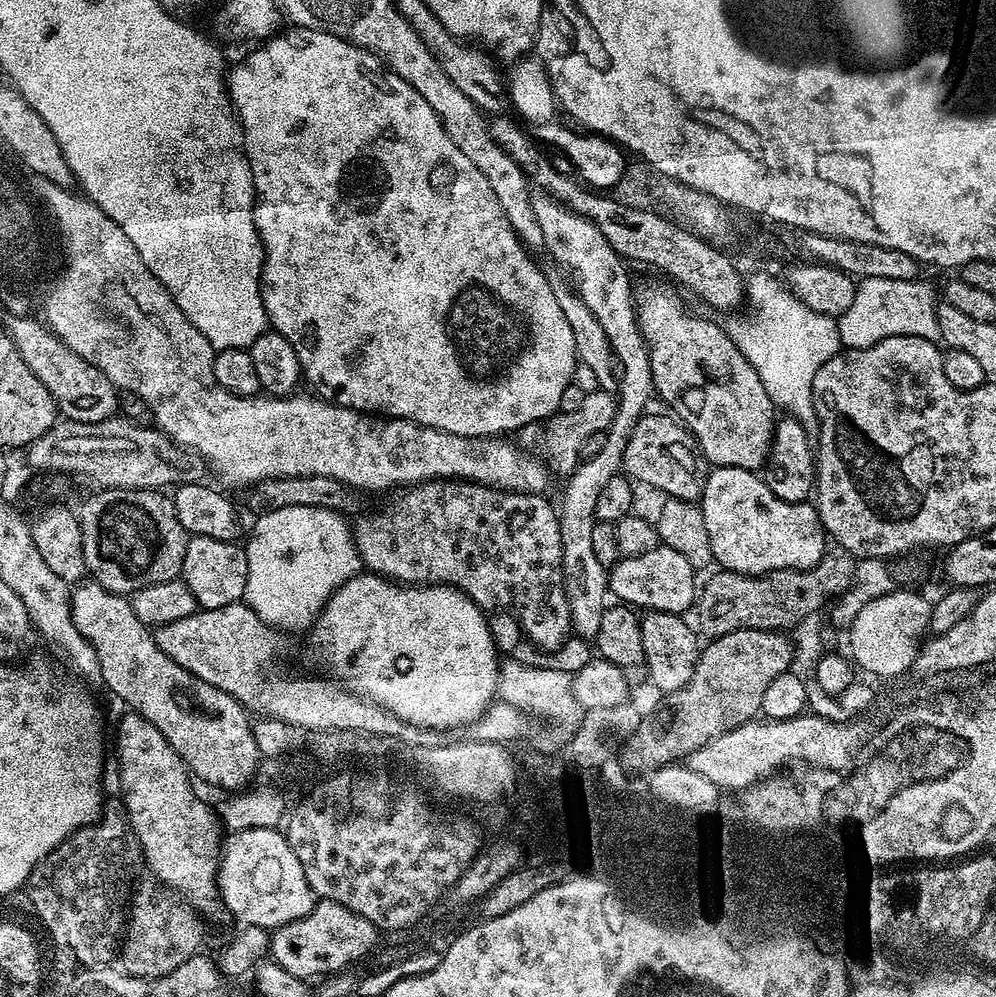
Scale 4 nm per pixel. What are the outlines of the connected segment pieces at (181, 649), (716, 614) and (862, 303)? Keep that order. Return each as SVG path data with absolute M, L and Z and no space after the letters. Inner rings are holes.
M243 602L197 610L190 614L190 618L178 618L178 622L161 625L155 629L154 635L162 654L178 662L178 666L182 666L202 682L218 686L218 690L230 694L249 713L272 717L304 728L307 724L360 724L359 730L364 730L380 728L380 720L384 720L384 716L372 716L372 708L364 708L364 698L337 686L331 679L311 680L308 676L291 676L288 673L288 664L284 661L288 656L285 633L258 618L258 614L254 614L254 610Z
M845 552L825 553L824 557L810 569L783 568L780 571L766 572L760 576L746 576L740 572L718 570L708 582L699 589L694 613L696 612L697 631L705 639L716 639L732 633L736 629L754 628L764 631L783 631L796 625L803 618L818 611L826 602L831 601L849 588L853 577L855 559Z
M870 278L856 284L854 301L847 307L846 313L837 319L839 326L840 343L844 348L869 348L870 345L885 340L888 337L912 336L920 337L932 343L941 341L941 332L938 326L937 303L938 296L932 285L922 283L922 280L904 280L888 278Z

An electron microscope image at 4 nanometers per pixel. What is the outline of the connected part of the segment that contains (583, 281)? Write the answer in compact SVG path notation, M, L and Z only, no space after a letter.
M545 194L533 195L532 213L534 218L538 218L538 226L542 229L543 247L548 248L553 258L560 263L576 268L576 288L582 302L590 306L590 314L598 318L602 330L606 330L606 338L610 338L613 356L622 362L622 370L618 374L620 390L615 393L614 422L604 433L602 450L598 450L594 458L581 459L577 463L576 469L563 481L564 493L560 496L560 504L558 500L564 589L566 602L570 606L572 632L592 642L598 634L599 622L606 607L604 599L609 599L610 596L609 569L598 562L593 550L598 494L602 494L602 486L606 486L606 482L610 482L610 478L614 478L621 471L626 442L635 424L645 414L647 404L654 400L656 387L654 374L650 370L648 344L640 333L634 288L632 292L632 280L628 277L629 265L616 253L614 246L606 242L602 230L594 226L594 222L590 222L582 214L576 214L565 204L559 204L554 197Z

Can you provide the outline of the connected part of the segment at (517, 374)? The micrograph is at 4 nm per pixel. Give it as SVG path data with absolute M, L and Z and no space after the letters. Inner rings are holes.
M288 26L285 32L283 30L277 31L275 35L265 39L261 44L264 45L261 48L254 49L241 64L236 64L233 68L231 65L226 76L226 83L232 106L236 110L236 115L240 117L240 126L244 134L244 154L248 157L248 165L252 171L252 191L254 193L252 217L256 223L256 232L260 235L260 245L264 247L264 267L260 270L260 297L268 315L269 325L275 331L281 332L290 342L290 346L294 346L294 350L300 359L300 371L303 379L305 381L309 380L320 391L317 393L323 399L339 404L341 408L350 408L353 412L361 414L379 414L384 418L412 420L416 424L421 424L423 428L437 428L440 432L449 432L465 438L496 438L499 437L496 436L499 432L516 434L525 424L539 424L547 420L549 416L554 416L561 411L562 394L566 390L566 386L573 383L578 363L574 334L570 331L570 322L566 322L566 314L562 314L562 306L558 306L558 298L554 298L554 290L549 277L547 275L544 277L540 273L539 266L528 257L529 249L525 247L520 237L516 235L516 231L510 226L498 198L494 198L494 190L490 190L490 182L486 182L482 170L478 170L478 166L474 166L474 162L470 162L470 158L466 158L466 154L462 154L462 150L458 150L458 146L454 146L454 142L450 142L450 134L446 134L442 122L434 114L434 110L430 110L430 102L426 102L426 98L422 98L422 94L418 94L418 90L414 90L414 86L410 86L410 82L398 78L398 74L394 74L391 70L385 70L383 67L380 67L381 69L376 68L378 57L375 52L369 52L367 48L360 48L359 45L352 44L351 41L343 40L342 37L329 32L314 30L313 28ZM444 278L452 278L452 282L466 282L467 284L460 285L460 289L453 293L452 300L449 301L448 308L445 309L444 317L441 317L441 327L436 326L432 330L432 326L428 324L430 334L428 336L424 336L424 334L416 336L416 332L414 332L416 330L414 328L416 326L414 282L444 282ZM477 284L496 292L496 296L476 296ZM504 304L509 304L524 319L524 324L504 324Z

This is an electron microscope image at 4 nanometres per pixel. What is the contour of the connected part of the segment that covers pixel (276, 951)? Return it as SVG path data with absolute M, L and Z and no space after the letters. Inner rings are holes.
M317 899L316 905L302 918L275 929L270 936L270 956L282 970L305 978L323 978L340 974L356 964L376 944L378 930L362 914L346 910L333 900Z

